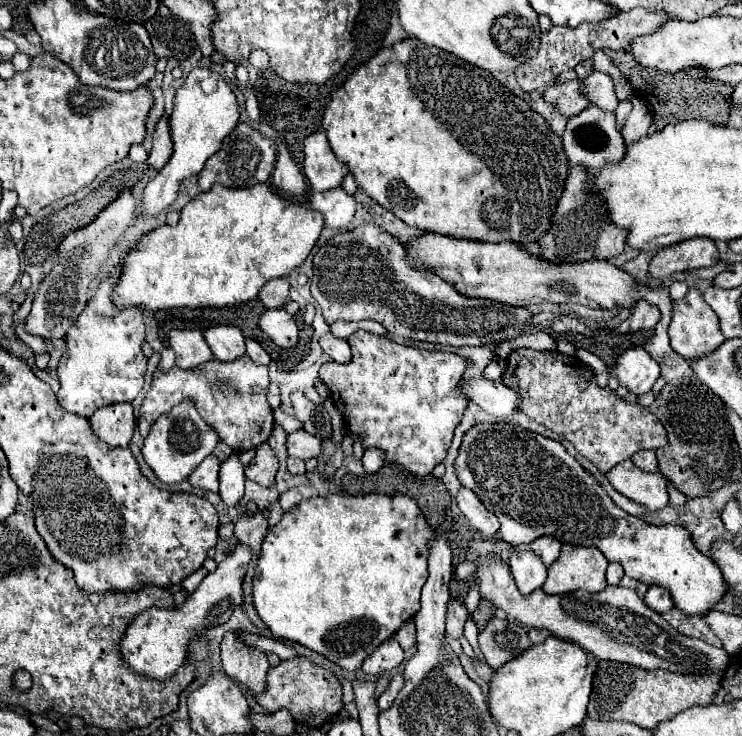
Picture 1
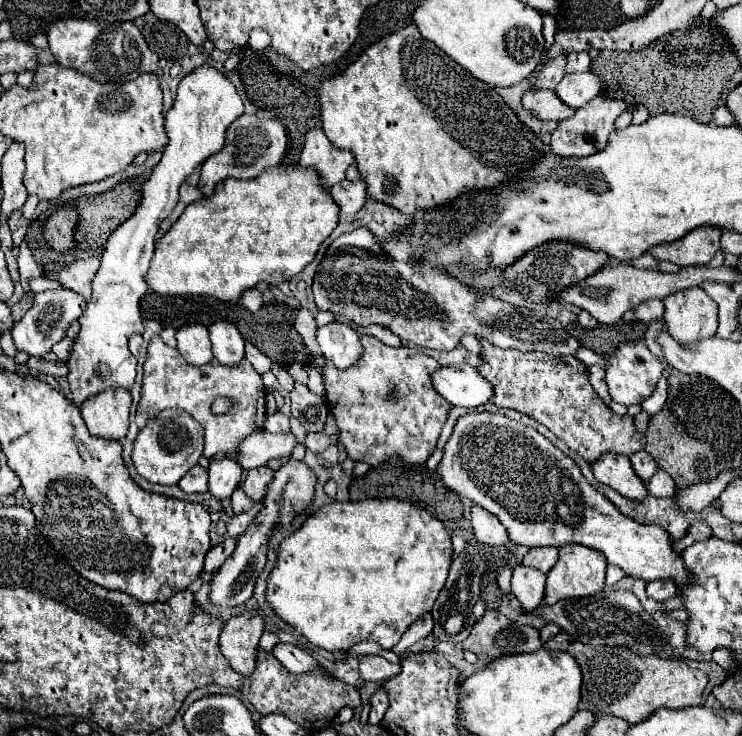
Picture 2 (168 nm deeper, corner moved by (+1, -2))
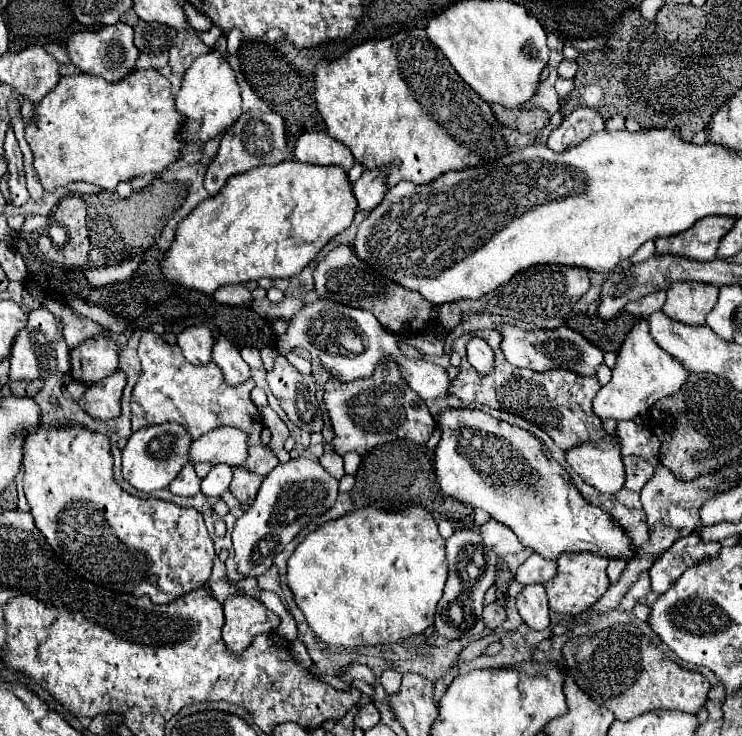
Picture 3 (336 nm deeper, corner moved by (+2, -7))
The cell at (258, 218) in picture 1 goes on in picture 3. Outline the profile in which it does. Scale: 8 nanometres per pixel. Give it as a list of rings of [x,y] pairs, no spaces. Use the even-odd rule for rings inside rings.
[[[282,161],[278,165],[260,165],[260,167],[254,167],[246,173],[240,173],[240,175],[234,175],[228,179],[226,187],[202,201],[180,225],[178,225],[178,231],[176,231],[176,239],[170,247],[170,251],[166,253],[166,257],[162,259],[162,271],[166,271],[166,279],[174,279],[174,283],[182,283],[184,287],[194,287],[196,291],[202,291],[206,295],[212,295],[222,283],[248,283],[248,281],[258,281],[260,277],[268,277],[268,279],[276,279],[276,277],[294,277],[298,275],[316,255],[318,251],[332,239],[336,237],[338,233],[342,233],[344,229],[350,227],[354,215],[358,211],[358,203],[356,203],[356,197],[352,193],[352,183],[348,181],[348,175],[346,171],[342,171],[342,167],[336,167],[336,165],[328,165],[328,167],[320,167],[320,165],[304,165],[300,161]]]

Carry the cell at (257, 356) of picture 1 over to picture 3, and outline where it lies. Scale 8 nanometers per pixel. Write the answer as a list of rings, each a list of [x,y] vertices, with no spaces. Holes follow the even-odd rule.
[[[244,347],[242,349],[242,359],[254,369],[254,367],[262,367],[262,359],[260,359],[260,351],[254,347]]]

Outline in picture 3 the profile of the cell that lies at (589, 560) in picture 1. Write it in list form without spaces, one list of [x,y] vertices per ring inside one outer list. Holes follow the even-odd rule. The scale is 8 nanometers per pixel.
[[[562,553],[556,563],[558,563],[558,575],[544,585],[548,593],[550,609],[556,613],[580,615],[592,603],[596,603],[610,587],[610,581],[606,575],[606,565],[608,565],[606,557],[600,557],[594,553]]]

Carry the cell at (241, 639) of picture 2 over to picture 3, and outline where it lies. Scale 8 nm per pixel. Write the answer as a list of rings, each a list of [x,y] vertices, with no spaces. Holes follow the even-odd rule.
[[[242,591],[230,595],[224,601],[224,641],[234,653],[242,653],[254,635],[274,631],[280,625],[280,617],[268,611],[256,597]]]

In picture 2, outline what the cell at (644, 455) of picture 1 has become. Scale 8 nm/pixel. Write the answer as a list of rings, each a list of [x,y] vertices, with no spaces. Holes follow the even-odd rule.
[[[645,450],[635,452],[635,454],[631,456],[631,464],[633,464],[633,468],[635,468],[635,474],[637,474],[643,482],[649,482],[649,480],[653,478],[653,474],[657,472],[655,460],[653,460]]]

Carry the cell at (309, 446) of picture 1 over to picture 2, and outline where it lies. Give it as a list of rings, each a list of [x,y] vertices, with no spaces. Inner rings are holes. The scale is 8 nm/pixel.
[[[261,430],[259,434],[251,434],[247,436],[237,450],[237,462],[245,468],[259,468],[265,466],[269,460],[273,458],[283,458],[283,456],[291,456],[293,448],[297,446],[297,438],[293,432],[285,432],[285,434],[269,434],[265,430]]]

